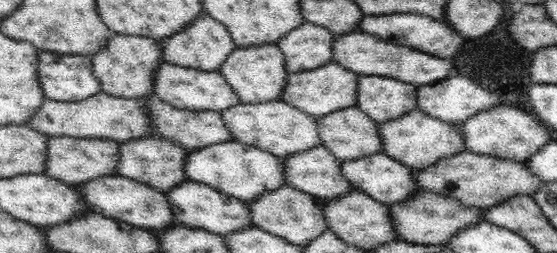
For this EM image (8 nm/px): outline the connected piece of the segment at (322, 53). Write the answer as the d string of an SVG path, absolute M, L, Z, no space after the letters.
M302 22L291 29L276 43L283 53L287 71L305 72L332 62L331 45L334 36L329 29L312 22Z

